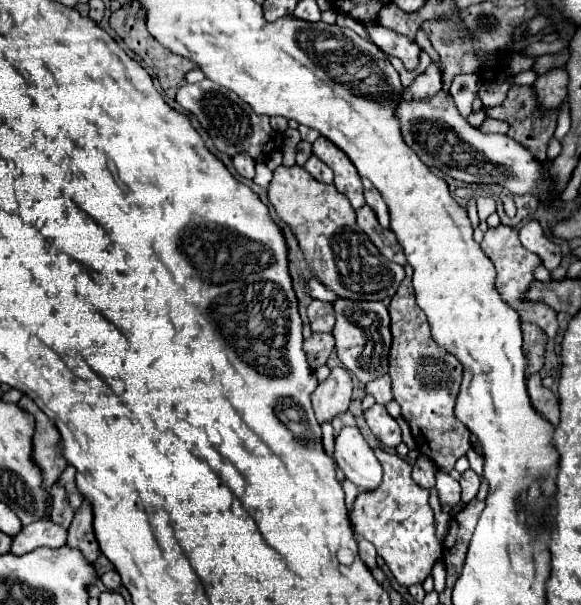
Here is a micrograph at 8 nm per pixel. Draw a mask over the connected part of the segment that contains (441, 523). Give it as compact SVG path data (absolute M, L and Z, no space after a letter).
M436 489L430 491L430 505L432 505L434 517L436 517L436 537L442 541L442 539L446 537L446 533L448 533L448 521L450 521L450 515L442 511L442 505L440 505L440 501L438 501Z

